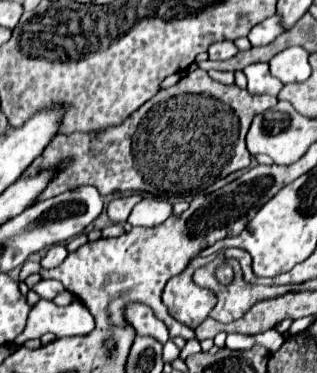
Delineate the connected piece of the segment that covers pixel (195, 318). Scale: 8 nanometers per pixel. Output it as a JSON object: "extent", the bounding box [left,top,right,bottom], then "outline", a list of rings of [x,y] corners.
{"extent":[162,255,217,329],"outline":[[[216,255],[210,257],[196,257],[190,261],[190,265],[176,277],[172,277],[162,293],[162,301],[168,307],[170,315],[174,319],[178,319],[180,323],[196,329],[200,325],[200,307],[204,309],[212,309],[217,303],[215,294],[205,288],[196,287],[196,283],[192,281],[192,273],[210,263]]]}

